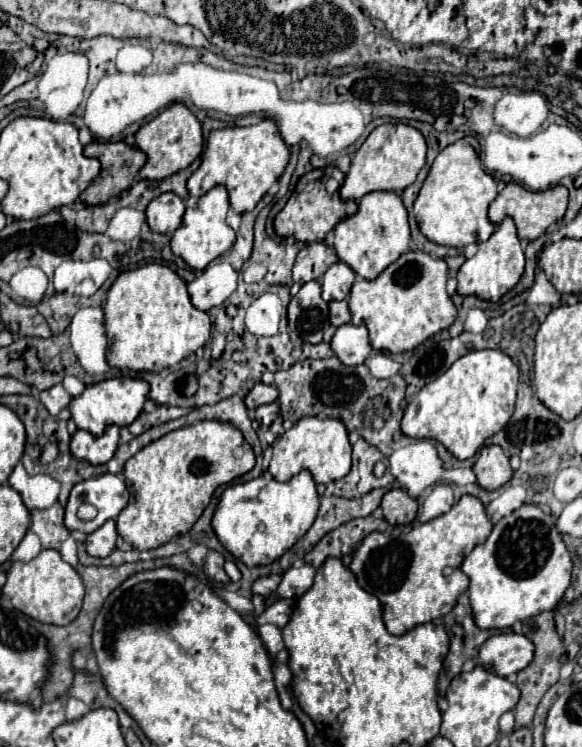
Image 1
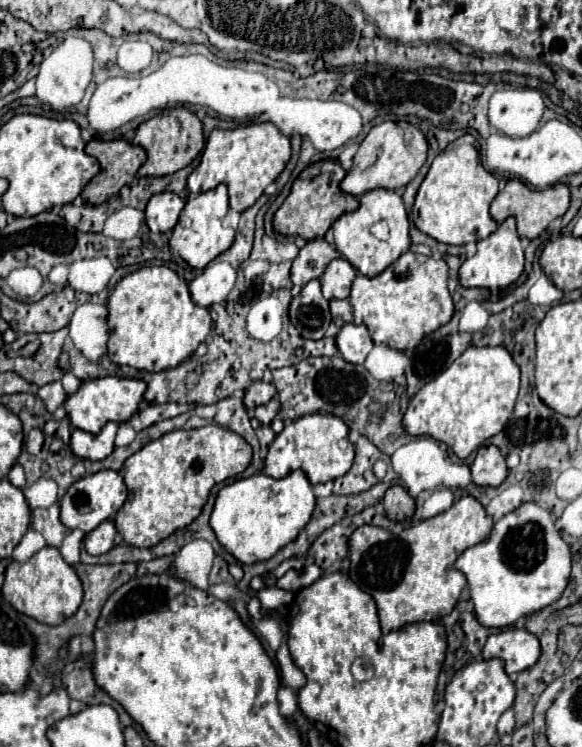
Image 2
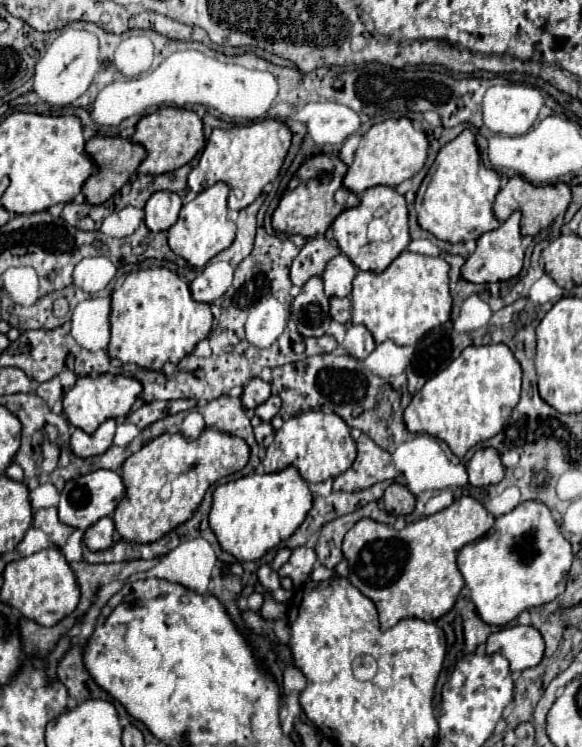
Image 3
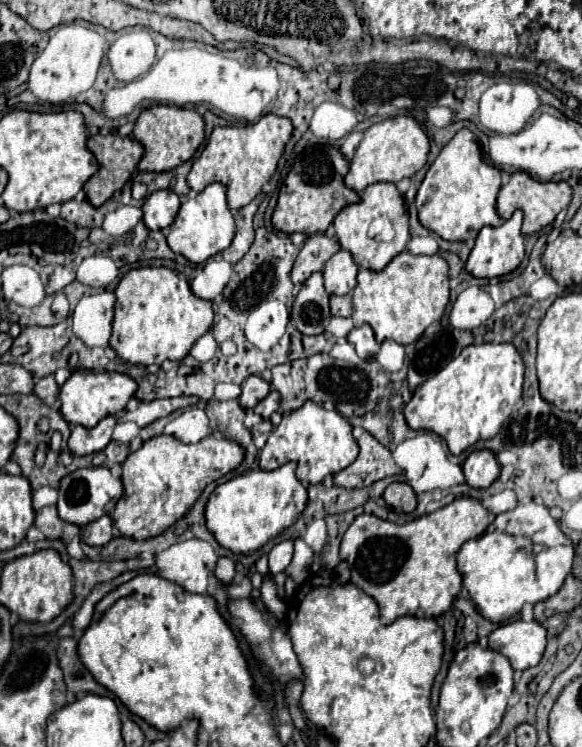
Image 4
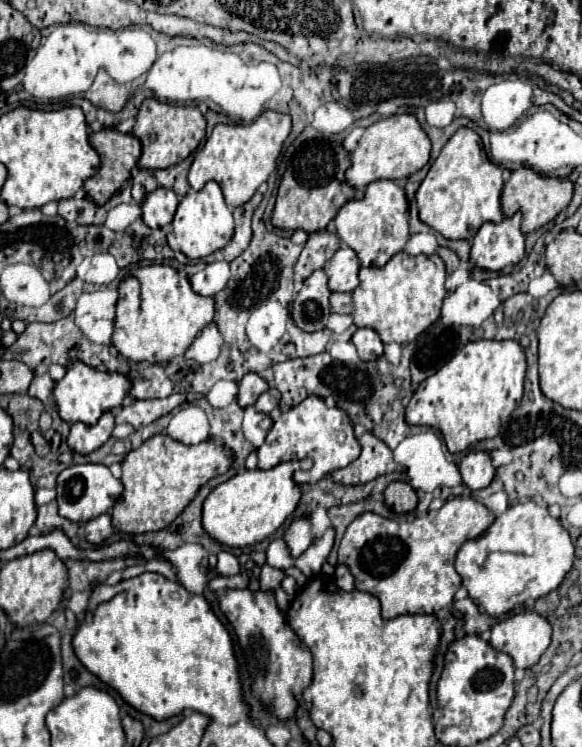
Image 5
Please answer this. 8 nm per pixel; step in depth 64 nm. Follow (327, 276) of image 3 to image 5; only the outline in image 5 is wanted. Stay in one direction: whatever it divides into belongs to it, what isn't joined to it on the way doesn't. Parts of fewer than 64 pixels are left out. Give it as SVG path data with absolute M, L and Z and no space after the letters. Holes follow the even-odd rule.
M346 244L330 258L328 264L324 264L324 272L328 274L328 286L332 292L352 292L360 284L358 270L358 256Z

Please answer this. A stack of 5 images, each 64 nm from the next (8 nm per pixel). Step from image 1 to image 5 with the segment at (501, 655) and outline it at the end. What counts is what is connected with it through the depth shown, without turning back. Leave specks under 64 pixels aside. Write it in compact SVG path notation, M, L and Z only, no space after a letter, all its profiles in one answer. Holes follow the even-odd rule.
M522 610L498 620L492 626L490 644L496 650L508 652L516 668L526 670L538 662L538 658L550 646L550 638L550 622L534 610Z

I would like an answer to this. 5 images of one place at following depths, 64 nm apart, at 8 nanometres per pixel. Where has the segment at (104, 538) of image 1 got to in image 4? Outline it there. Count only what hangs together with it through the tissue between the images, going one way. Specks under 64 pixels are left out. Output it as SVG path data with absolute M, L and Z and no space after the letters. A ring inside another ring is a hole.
M104 514L102 518L98 518L98 520L90 522L88 526L84 526L82 538L90 546L106 546L112 538L112 520L110 520L110 516Z

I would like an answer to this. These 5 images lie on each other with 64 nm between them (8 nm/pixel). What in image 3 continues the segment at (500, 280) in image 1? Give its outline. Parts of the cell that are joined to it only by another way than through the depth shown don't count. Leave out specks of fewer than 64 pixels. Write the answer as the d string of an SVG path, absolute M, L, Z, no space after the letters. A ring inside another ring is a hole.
M514 212L506 222L500 224L500 228L484 232L478 238L474 254L470 254L470 258L462 266L462 278L478 284L510 280L520 274L522 262L524 262L524 248L522 248L522 234L520 234L520 212Z

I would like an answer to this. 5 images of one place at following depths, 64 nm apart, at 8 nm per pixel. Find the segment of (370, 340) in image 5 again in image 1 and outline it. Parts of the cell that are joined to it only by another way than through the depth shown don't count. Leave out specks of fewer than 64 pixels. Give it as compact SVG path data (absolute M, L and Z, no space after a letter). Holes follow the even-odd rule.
M344 324L336 330L330 342L334 354L342 360L342 364L358 366L364 364L366 356L370 354L372 346L368 340L368 330L364 324Z

